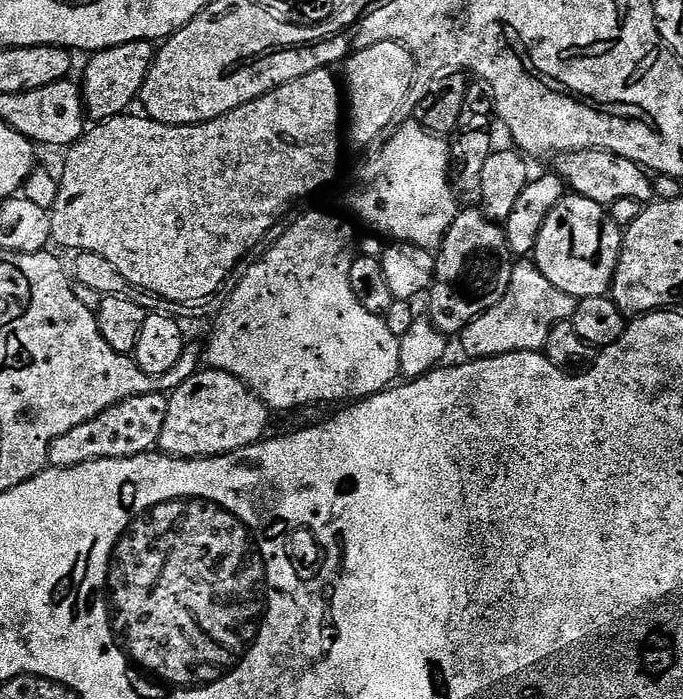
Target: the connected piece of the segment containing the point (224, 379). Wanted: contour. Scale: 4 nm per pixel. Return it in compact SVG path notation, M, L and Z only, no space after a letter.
M198 370L189 380L171 389L166 422L162 422L162 434L158 441L159 451L163 455L203 458L235 454L242 448L255 445L265 435L269 405L237 376L231 376L226 370L208 371L212 372Z

